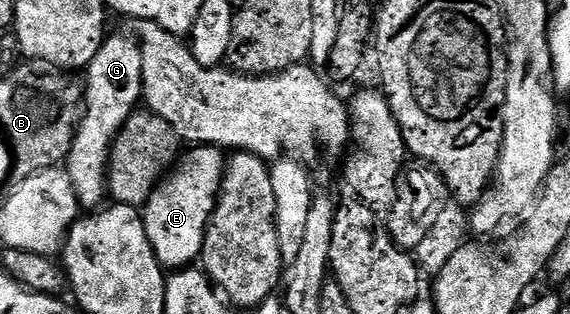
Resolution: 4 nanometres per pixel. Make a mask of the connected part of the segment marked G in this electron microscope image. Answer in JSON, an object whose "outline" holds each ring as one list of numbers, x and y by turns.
{"outline":[[130,33,107,34,100,53,96,53,90,66,85,68,85,75,82,120,66,154,64,170,70,174,79,204,86,209,98,209,108,195,110,150,114,148,114,138,142,99,142,49,137,38]]}

